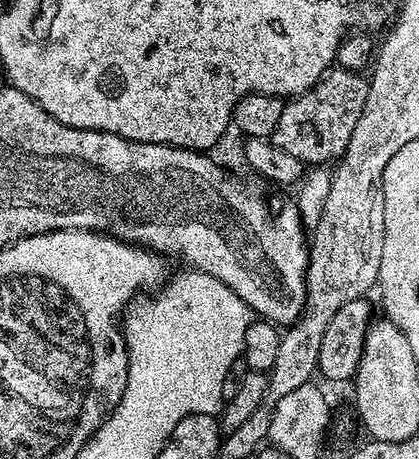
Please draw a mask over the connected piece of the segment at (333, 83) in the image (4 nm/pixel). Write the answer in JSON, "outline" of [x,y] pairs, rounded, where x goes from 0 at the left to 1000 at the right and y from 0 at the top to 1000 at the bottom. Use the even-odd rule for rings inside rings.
{"outline":[[[814,148],[790,150],[771,170],[749,185],[740,196],[730,196],[723,205],[709,207],[692,229],[685,229],[678,253],[668,253],[668,270],[659,270],[659,288],[649,296],[649,307],[656,316],[678,325],[680,331],[692,331],[697,340],[716,349],[723,357],[788,357],[816,342],[816,333],[831,322],[831,305],[840,305],[840,288],[850,281],[850,261],[859,261],[859,244],[869,244],[869,218],[878,209],[881,176],[850,153],[819,153]]]}

